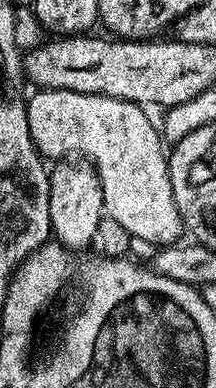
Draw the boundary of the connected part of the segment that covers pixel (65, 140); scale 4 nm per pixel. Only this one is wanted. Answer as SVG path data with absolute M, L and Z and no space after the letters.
M42 88L34 93L34 96L27 100L25 117L31 130L31 138L42 157L53 162L62 158L84 158L93 165L101 183L105 203L104 215L115 218L115 222L122 224L132 235L143 238L150 246L177 244L186 227L173 201L167 148L158 125L156 128L149 121L149 116L145 113L148 111L140 104L99 94L83 94L58 88Z

